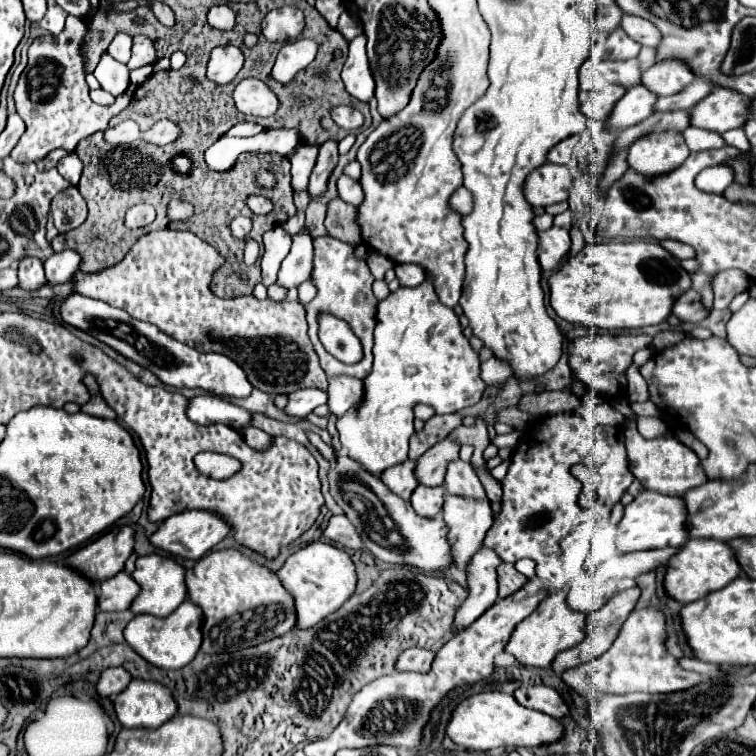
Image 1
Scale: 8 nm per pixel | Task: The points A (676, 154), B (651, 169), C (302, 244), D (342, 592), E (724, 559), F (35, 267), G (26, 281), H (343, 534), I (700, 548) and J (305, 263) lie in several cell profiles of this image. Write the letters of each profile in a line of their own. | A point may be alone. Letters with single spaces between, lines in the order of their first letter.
A B
C J
D
E I
F G
H

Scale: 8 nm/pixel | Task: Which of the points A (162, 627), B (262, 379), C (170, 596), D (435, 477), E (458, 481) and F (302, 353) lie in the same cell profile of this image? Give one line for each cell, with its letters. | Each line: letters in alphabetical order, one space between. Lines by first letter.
A
B F
C
D
E

